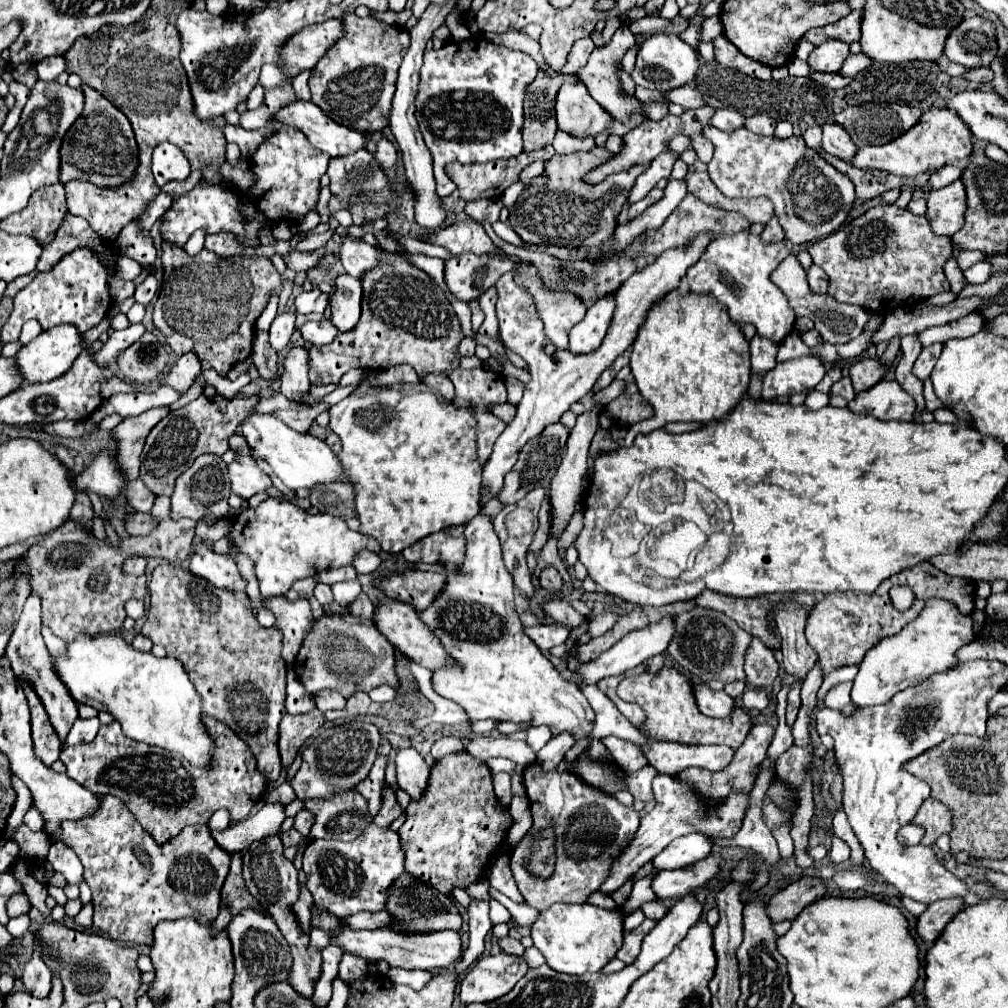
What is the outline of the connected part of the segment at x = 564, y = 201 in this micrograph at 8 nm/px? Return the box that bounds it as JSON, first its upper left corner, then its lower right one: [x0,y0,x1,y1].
[510,146,646,246]

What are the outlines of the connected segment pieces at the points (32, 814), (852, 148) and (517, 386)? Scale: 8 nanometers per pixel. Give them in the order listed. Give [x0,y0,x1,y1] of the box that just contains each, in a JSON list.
[[24,808,42,832],[820,124,856,162],[504,376,524,406]]

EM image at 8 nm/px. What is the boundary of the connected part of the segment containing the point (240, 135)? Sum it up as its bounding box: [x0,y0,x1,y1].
[224,122,282,158]

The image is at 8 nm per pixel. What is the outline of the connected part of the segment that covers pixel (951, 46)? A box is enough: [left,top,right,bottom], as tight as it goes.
[944,16,996,68]

